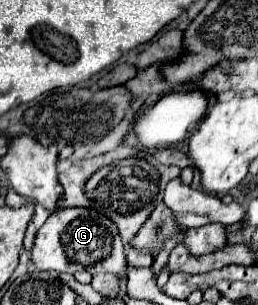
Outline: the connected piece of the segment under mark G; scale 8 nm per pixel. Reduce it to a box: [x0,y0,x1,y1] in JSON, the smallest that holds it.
[30,208,126,276]

